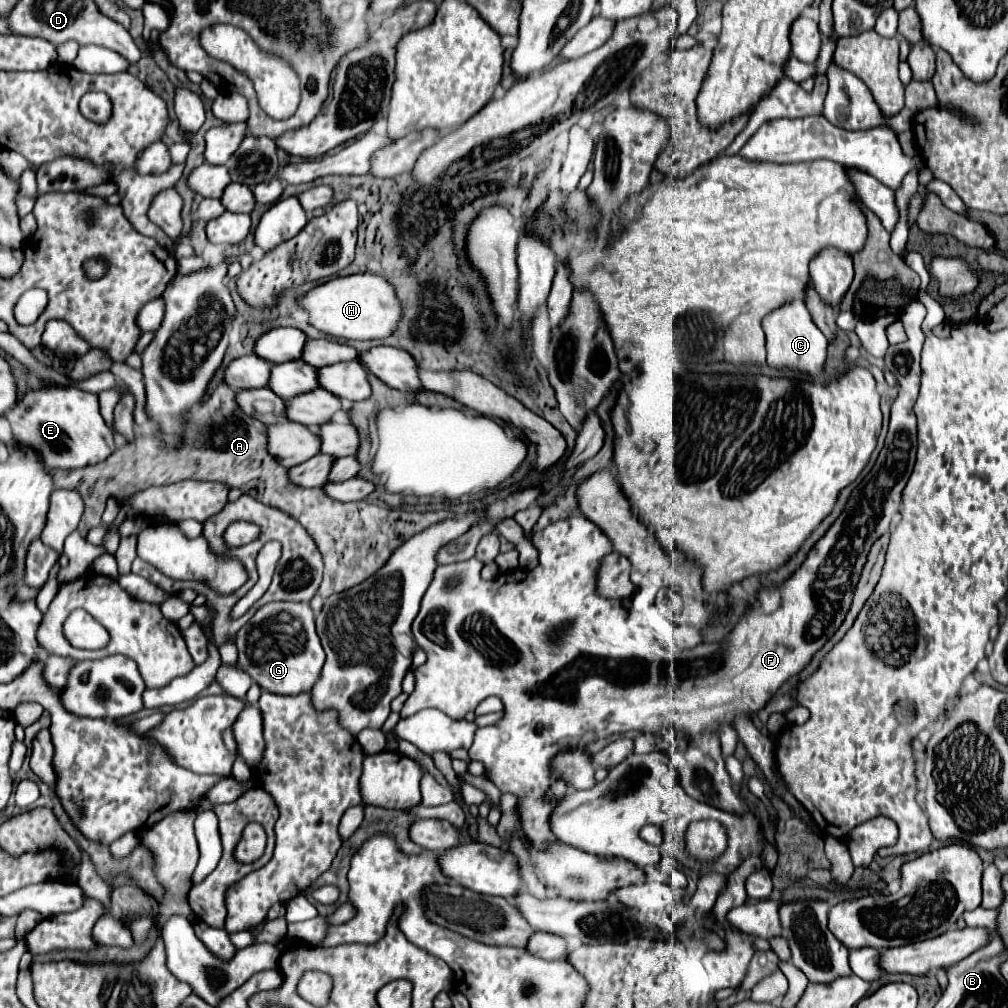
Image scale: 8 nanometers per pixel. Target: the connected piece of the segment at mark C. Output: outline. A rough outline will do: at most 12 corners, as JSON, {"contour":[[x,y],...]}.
{"contour":[[804,302],[764,318],[768,364],[820,376],[828,340]]}

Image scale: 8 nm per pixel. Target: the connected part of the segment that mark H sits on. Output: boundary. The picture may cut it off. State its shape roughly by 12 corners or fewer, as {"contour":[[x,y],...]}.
{"contour":[[376,274],[334,278],[300,306],[346,340],[382,340],[404,308]]}

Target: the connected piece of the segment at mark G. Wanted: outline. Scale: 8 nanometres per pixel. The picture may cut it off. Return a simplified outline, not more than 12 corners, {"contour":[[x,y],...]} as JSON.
{"contour":[[308,602],[238,630],[240,668],[272,694],[312,690],[326,660]]}

